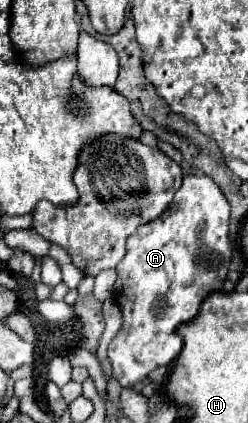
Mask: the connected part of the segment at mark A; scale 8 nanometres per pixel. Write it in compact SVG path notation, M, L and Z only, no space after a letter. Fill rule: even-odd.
M204 174L184 176L180 190L174 194L168 210L154 222L138 228L134 236L126 242L126 256L116 266L118 280L114 284L114 298L122 310L124 324L120 332L112 338L108 346L108 360L112 364L112 376L120 382L122 388L134 390L138 382L148 378L158 366L168 366L182 350L182 338L176 334L178 324L190 322L202 304L202 300L214 292L222 290L226 280L228 264L232 258L230 238L228 238L228 218L230 204L224 198L222 190Z

